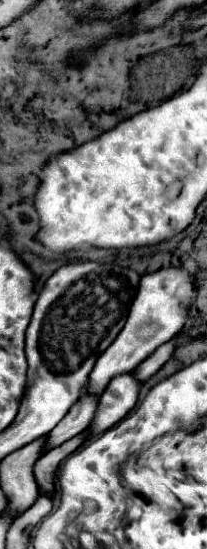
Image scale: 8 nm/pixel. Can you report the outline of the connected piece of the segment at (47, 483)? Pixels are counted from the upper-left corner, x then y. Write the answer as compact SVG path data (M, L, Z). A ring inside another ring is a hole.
M88 431L84 433L78 433L74 439L68 439L66 443L54 447L50 453L42 455L38 459L38 465L34 465L34 473L36 473L36 483L40 489L46 489L48 495L52 495L52 489L54 489L54 473L58 469L58 465L62 463L62 459L66 459L70 453L74 453L80 445L84 445L88 441Z

